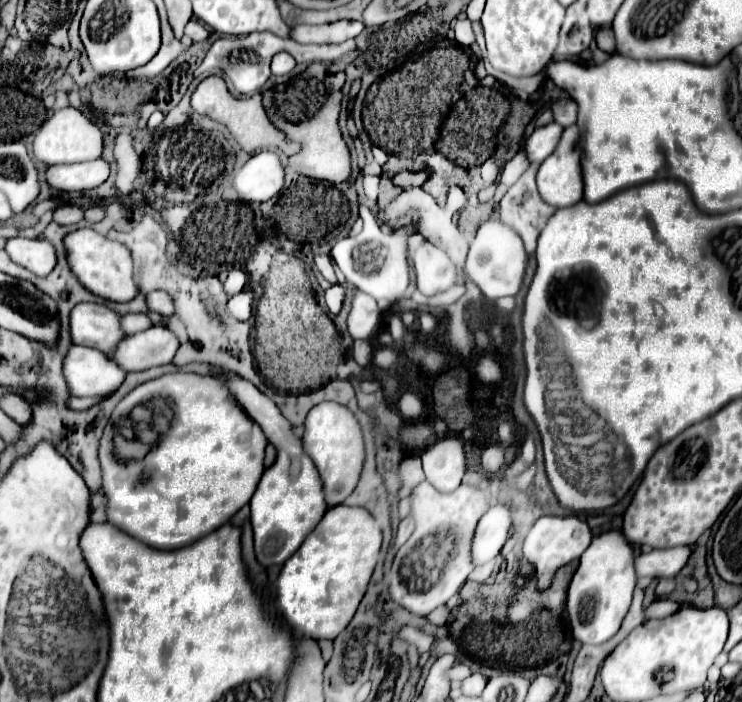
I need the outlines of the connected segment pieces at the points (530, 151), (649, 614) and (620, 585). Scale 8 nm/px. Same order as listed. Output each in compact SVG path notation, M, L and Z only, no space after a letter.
M549 123L533 131L533 135L525 141L525 153L531 163L543 163L559 143L563 127L557 123Z
M655 599L643 613L643 621L651 621L651 619L663 619L673 615L675 611L679 611L679 603L671 601L671 599Z
M609 531L595 537L587 551L581 555L581 563L569 587L567 611L573 637L587 645L601 645L609 641L619 631L621 621L631 605L635 579L633 549L623 533Z

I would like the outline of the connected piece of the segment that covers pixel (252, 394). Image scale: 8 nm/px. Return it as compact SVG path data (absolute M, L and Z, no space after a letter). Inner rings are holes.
M225 369L217 373L217 379L229 389L229 393L243 407L243 411L263 429L265 437L277 447L277 459L263 473L249 505L251 505L251 525L255 535L255 555L263 567L267 569L279 567L281 563L285 563L285 559L289 559L289 555L293 555L293 551L297 551L305 535L313 531L313 527L327 511L321 479L313 461L305 455L301 447L301 439L291 433L291 423L279 413L277 405L267 395L263 395L247 379L237 377L237 373Z

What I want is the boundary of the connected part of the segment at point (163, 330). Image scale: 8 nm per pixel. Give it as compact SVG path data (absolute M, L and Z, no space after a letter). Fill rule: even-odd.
M153 325L147 331L127 335L107 357L115 361L125 373L145 371L171 363L177 347L177 337L165 325Z

